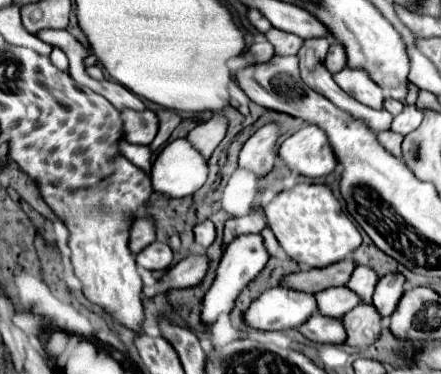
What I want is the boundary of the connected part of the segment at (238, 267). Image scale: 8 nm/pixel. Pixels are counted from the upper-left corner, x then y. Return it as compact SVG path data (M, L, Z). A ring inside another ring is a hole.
M239 235L237 239L233 239L225 247L225 255L219 263L215 283L211 285L211 289L207 291L207 295L203 299L203 311L201 311L203 323L211 325L217 321L217 317L221 313L231 313L241 289L267 265L267 261L269 261L269 253L267 253L267 247L265 247L261 235Z

